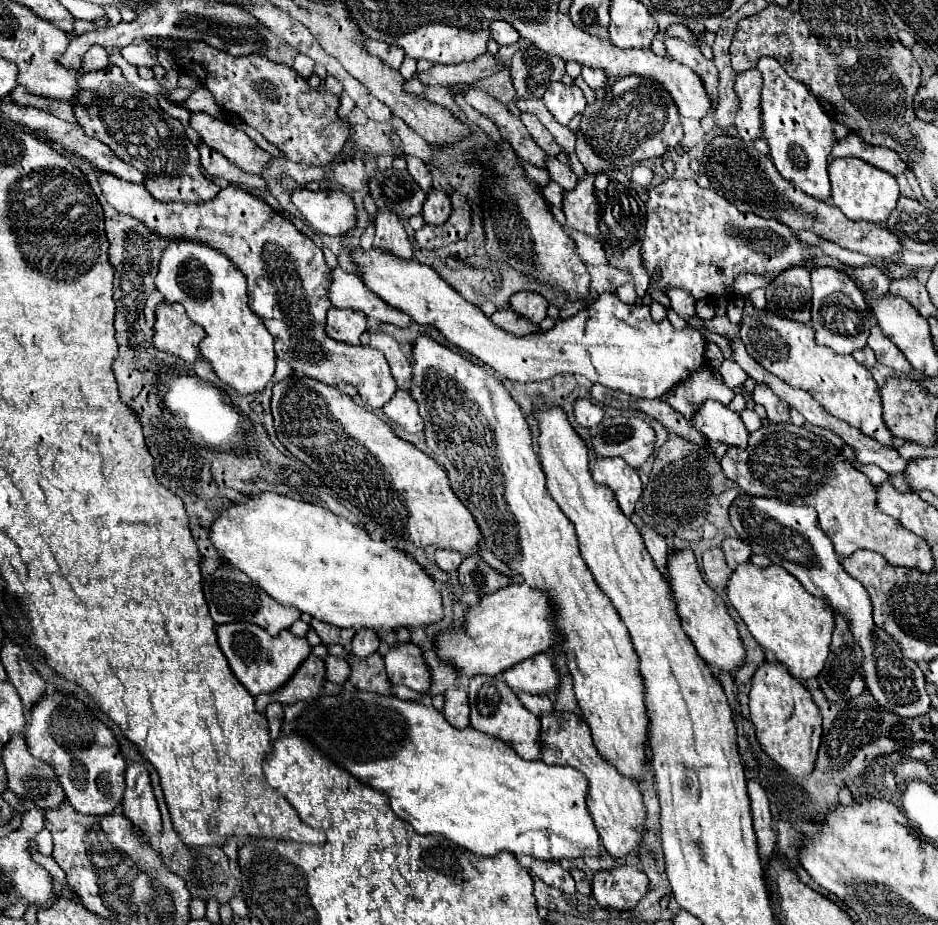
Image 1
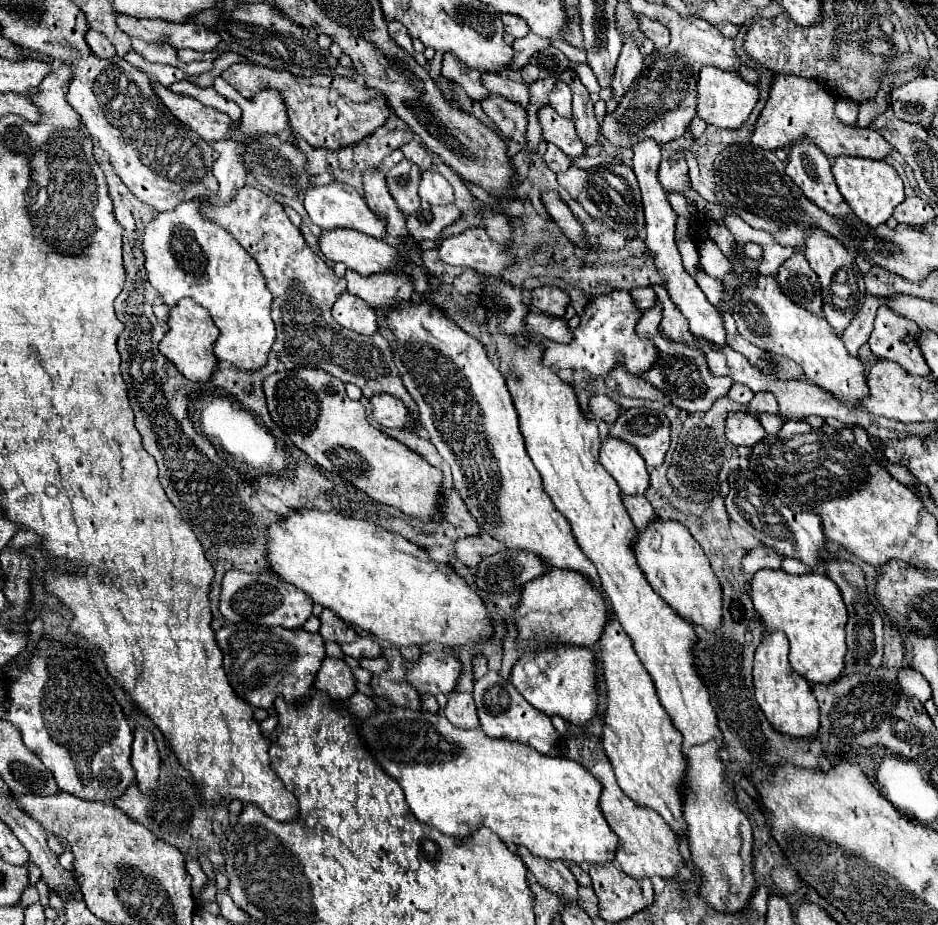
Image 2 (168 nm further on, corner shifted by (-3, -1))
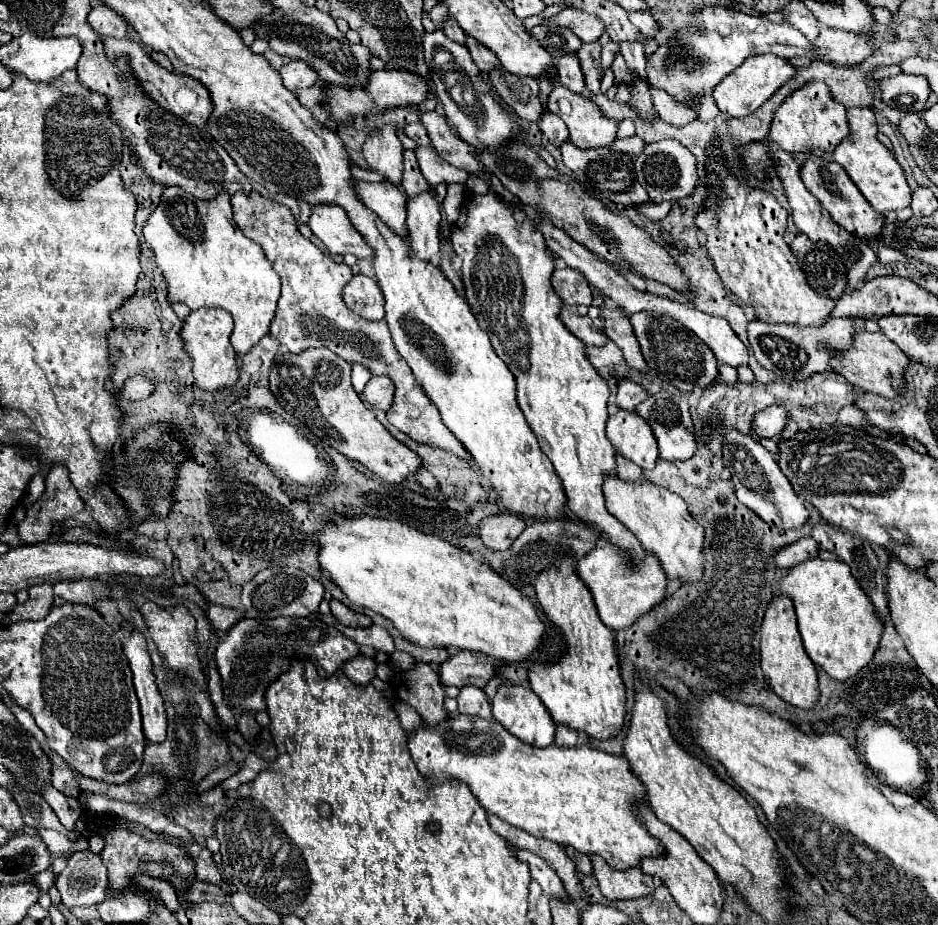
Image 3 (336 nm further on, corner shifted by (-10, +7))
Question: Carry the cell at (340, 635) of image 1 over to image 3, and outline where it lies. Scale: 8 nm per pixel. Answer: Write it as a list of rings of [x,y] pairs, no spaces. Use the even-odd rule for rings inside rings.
[[[331,599],[331,613],[333,613],[333,617],[339,621],[339,623],[343,623],[343,625],[347,625],[347,627],[369,627],[371,625],[371,617],[367,617],[367,615],[363,615],[363,613],[355,613],[353,609],[349,609],[349,607],[345,607],[341,601],[337,601],[337,599]]]

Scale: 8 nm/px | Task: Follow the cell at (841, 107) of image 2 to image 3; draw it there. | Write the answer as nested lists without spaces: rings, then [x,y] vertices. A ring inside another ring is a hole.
[[[849,107],[847,115],[849,115],[849,125],[851,125],[851,137],[843,139],[837,145],[833,159],[847,171],[849,179],[857,185],[857,189],[863,193],[863,197],[869,201],[869,205],[877,213],[899,211],[899,209],[909,207],[911,189],[907,185],[905,171],[895,159],[895,155],[877,141],[878,127],[871,107]]]

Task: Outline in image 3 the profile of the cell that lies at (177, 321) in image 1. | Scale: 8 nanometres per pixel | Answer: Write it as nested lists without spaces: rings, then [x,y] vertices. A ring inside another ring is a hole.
[[[197,309],[187,315],[181,329],[181,339],[185,343],[185,353],[193,361],[195,385],[207,391],[231,387],[239,379],[237,353],[229,343],[233,333],[233,319],[223,309]]]

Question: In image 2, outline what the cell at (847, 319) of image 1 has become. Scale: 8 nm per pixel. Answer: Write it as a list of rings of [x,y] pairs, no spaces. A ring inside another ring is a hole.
[[[810,227],[808,233],[810,235],[804,241],[804,255],[806,255],[808,263],[810,263],[810,267],[818,273],[820,283],[822,283],[824,315],[826,315],[828,323],[840,335],[848,327],[852,317],[862,307],[862,301],[866,297],[866,293],[864,293],[864,279],[862,279],[862,273],[860,273],[860,269],[856,265],[856,257],[840,241],[830,237],[826,231],[820,231],[818,227]]]

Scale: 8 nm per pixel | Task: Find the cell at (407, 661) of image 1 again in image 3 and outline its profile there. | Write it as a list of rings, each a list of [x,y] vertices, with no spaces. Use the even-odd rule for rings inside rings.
[[[457,651],[439,665],[439,681],[459,689],[465,685],[485,687],[487,681],[495,675],[495,667],[497,661],[487,655],[475,651]]]

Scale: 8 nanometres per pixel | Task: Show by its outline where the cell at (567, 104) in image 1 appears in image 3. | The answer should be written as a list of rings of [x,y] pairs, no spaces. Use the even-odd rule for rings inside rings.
[[[563,55],[557,61],[557,71],[559,71],[559,83],[563,87],[567,87],[569,91],[581,95],[585,91],[585,83],[583,83],[583,73],[579,67],[579,61],[575,59],[575,55]]]

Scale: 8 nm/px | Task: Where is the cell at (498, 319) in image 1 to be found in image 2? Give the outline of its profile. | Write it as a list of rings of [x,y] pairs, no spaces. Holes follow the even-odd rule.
[[[530,311],[526,317],[526,325],[532,331],[540,333],[544,339],[550,339],[556,343],[570,343],[572,341],[572,331],[568,329],[566,319],[562,319],[562,317],[550,317],[544,313]]]

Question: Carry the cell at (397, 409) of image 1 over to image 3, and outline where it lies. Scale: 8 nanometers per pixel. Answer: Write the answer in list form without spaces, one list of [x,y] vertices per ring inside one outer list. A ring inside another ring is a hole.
[[[371,377],[363,391],[367,403],[371,403],[375,409],[389,411],[393,405],[393,395],[395,395],[395,385],[389,377]]]

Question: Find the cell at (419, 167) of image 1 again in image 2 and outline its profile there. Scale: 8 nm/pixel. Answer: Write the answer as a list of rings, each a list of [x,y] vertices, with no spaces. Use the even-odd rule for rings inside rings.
[[[408,141],[408,143],[404,143],[402,147],[400,147],[400,151],[404,153],[404,157],[406,159],[410,159],[412,163],[416,163],[422,171],[426,171],[426,169],[430,169],[432,167],[432,157],[430,157],[430,153],[426,151],[426,147],[424,145],[420,145],[418,141]]]

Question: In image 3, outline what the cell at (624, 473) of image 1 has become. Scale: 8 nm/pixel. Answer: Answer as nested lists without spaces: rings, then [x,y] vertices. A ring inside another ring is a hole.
[[[617,409],[617,413],[609,417],[605,433],[613,449],[641,469],[653,469],[657,465],[659,451],[651,427],[635,415],[635,411]]]

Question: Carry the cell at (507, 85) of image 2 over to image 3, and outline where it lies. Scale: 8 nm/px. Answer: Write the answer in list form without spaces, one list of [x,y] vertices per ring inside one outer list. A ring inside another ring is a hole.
[[[467,37],[467,49],[481,73],[491,73],[493,69],[499,69],[499,59],[491,51],[487,51],[487,47],[483,47],[481,43],[475,43],[475,39]]]

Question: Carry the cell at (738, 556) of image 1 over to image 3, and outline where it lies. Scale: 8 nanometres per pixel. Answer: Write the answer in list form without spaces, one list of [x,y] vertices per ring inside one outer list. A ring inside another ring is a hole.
[[[805,537],[805,539],[789,543],[789,545],[781,547],[779,551],[775,551],[773,561],[777,567],[785,569],[785,567],[793,567],[795,563],[813,559],[813,557],[817,557],[817,553],[819,553],[819,549],[817,549],[817,543],[813,541],[813,537]]]

